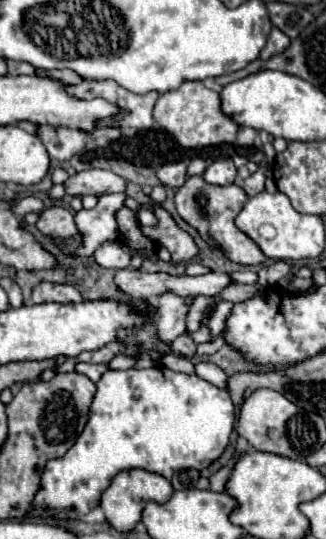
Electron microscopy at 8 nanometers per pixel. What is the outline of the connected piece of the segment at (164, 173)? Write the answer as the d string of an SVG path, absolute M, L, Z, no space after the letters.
M177 161L164 164L158 168L156 176L158 180L164 184L164 186L170 186L170 188L180 188L186 180L186 161Z

